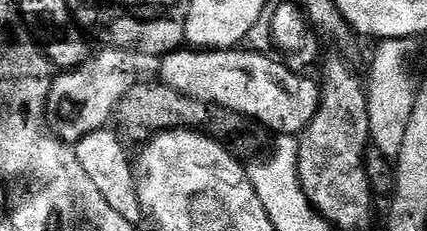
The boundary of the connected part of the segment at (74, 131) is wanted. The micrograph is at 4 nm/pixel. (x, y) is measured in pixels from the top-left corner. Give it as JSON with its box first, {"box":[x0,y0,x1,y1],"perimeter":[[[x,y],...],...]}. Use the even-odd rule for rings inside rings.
{"box":[49,46,138,142],"perimeter":[[[108,46],[102,52],[94,51],[88,60],[83,61],[78,68],[61,70],[53,77],[53,86],[49,95],[49,106],[52,119],[55,121],[55,131],[62,140],[76,142],[87,138],[95,130],[106,127],[114,119],[117,107],[122,98],[138,83],[137,60],[132,51],[120,46]]]}

